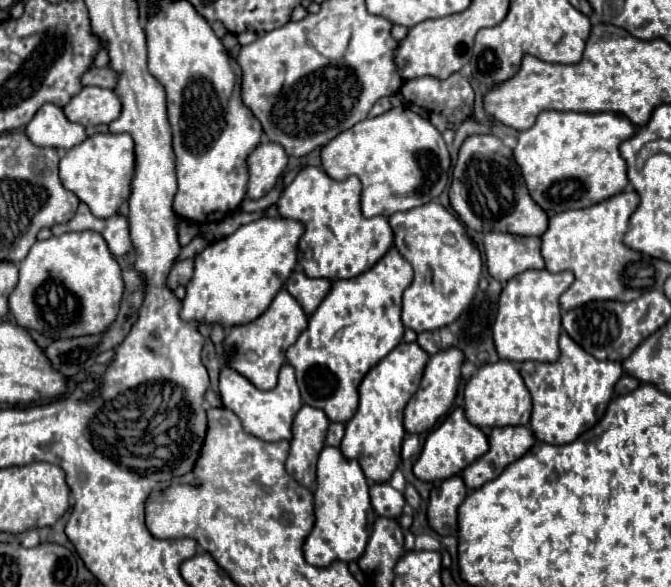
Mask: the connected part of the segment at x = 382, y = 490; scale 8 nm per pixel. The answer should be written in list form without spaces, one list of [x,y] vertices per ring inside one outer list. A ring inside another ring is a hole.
[[[382,482],[382,484],[372,484],[370,486],[370,500],[372,500],[372,506],[374,506],[374,512],[378,516],[384,516],[384,518],[400,518],[402,514],[402,508],[404,508],[404,496],[402,492],[394,490],[388,482]]]

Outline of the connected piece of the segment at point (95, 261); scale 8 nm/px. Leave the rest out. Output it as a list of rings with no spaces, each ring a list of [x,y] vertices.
[[[94,230],[68,232],[36,242],[18,270],[20,280],[10,294],[10,312],[28,330],[60,340],[98,334],[116,318],[124,292],[122,272],[104,238]]]

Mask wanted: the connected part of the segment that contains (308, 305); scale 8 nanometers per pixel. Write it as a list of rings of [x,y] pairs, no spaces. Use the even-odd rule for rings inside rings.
[[[296,268],[284,284],[284,288],[300,302],[306,314],[312,314],[312,310],[316,310],[316,306],[324,300],[324,294],[328,294],[328,286],[330,280],[308,278],[300,268]]]

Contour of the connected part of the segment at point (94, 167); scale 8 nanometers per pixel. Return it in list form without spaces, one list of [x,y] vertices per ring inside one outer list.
[[[92,134],[78,146],[64,152],[60,160],[60,182],[66,190],[74,192],[90,212],[98,218],[108,218],[118,212],[118,206],[130,194],[132,178],[132,138],[128,134]]]

